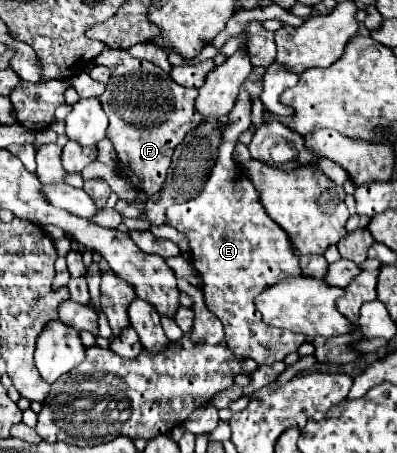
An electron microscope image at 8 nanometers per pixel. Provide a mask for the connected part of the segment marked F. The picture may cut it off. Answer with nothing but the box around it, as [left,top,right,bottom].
[94,49,202,195]

